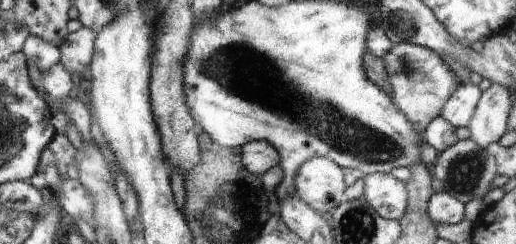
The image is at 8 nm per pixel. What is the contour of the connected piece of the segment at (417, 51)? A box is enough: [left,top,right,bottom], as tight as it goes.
[384,43,460,130]

